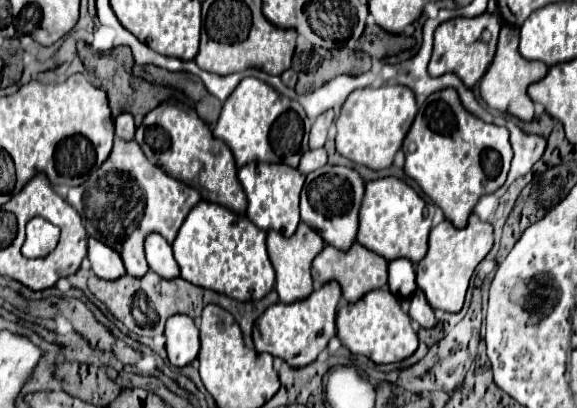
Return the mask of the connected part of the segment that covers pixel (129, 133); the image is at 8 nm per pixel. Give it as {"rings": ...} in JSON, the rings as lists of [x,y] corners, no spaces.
{"rings":[[[123,113],[115,119],[115,135],[123,141],[131,141],[135,135],[135,123],[129,113]]]}

